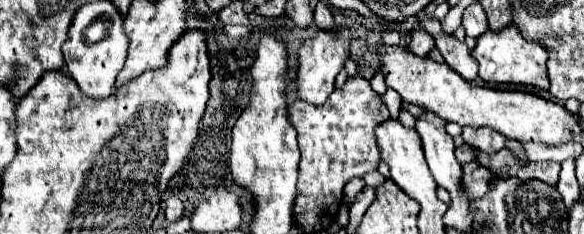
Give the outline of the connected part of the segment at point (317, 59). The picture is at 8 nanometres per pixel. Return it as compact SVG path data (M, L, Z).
M334 26L330 30L318 30L316 36L302 42L298 56L300 56L300 70L296 90L302 100L318 106L328 100L334 90L334 78L344 68L342 64L350 58L350 44L352 44L352 28L348 26Z

